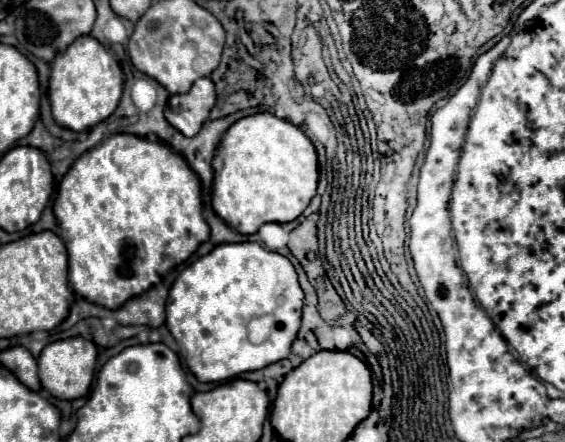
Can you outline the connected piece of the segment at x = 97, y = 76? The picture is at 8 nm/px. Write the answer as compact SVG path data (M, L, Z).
M83 35L77 37L65 53L57 55L51 63L49 79L49 101L51 113L57 125L71 131L85 131L105 121L121 99L123 91L123 73L117 65L113 51L103 47L97 39Z

